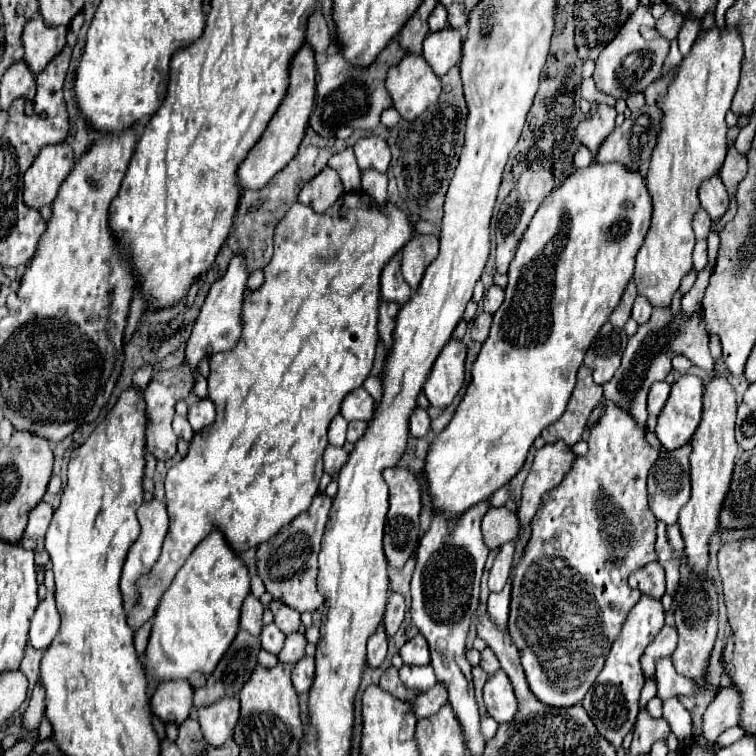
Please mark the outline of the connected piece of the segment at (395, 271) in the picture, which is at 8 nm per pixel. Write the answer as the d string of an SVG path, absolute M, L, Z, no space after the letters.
M397 254L383 268L381 274L381 298L387 302L399 302L401 306L411 298L411 290L401 276L401 256Z

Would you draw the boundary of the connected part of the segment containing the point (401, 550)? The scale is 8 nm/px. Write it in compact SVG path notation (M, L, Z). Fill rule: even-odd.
M387 468L383 472L385 482L389 486L389 512L387 512L387 522L385 526L397 526L397 536L385 534L383 538L383 550L387 558L387 566L393 570L401 570L411 556L417 552L417 542L419 542L419 512L421 512L421 486L417 478L405 470L405 468Z

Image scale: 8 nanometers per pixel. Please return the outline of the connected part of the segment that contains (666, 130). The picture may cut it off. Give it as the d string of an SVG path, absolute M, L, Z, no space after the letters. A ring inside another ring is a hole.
M713 26L707 34L703 34L693 44L691 52L681 62L679 74L669 84L667 94L657 100L659 108L663 110L663 120L661 120L661 134L657 136L657 146L653 150L651 166L647 172L647 186L653 196L653 220L651 220L647 238L645 238L641 250L637 252L635 274L633 274L639 294L643 294L653 308L669 306L683 276L689 274L693 268L691 256L693 256L695 236L693 236L693 228L691 228L691 220L697 214L697 210L701 208L697 190L705 178L711 178L719 172L719 168L725 160L725 150L727 150L727 146L725 146L725 134L727 134L725 114L731 106L731 100L733 100L737 84L739 84L739 70L741 70L741 38L739 38L739 34L731 28L717 30Z

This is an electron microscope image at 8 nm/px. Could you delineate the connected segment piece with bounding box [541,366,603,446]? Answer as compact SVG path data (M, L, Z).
M581 366L579 374L577 374L575 390L567 404L567 410L555 424L545 428L541 432L541 436L545 438L545 442L561 440L567 446L573 446L575 442L579 442L583 438L587 418L599 402L603 402L603 388L595 386L595 382L591 378L591 370L587 366Z

